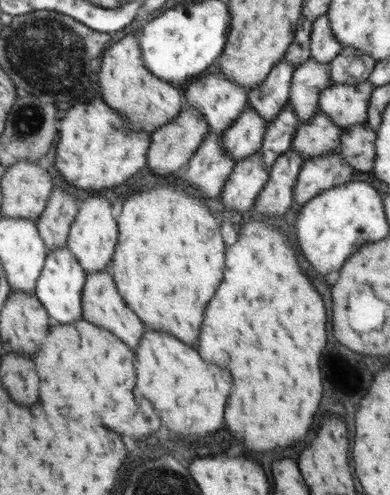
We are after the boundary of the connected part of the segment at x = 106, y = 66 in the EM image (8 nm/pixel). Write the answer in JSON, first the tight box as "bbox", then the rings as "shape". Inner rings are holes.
{"bbox":[99,33,181,133],"shape":[[[131,33],[111,45],[111,49],[106,49],[102,59],[102,73],[99,77],[99,85],[103,88],[103,99],[113,109],[116,109],[123,118],[126,119],[128,126],[132,130],[153,133],[158,127],[169,123],[181,111],[181,93],[177,86],[170,82],[163,81],[162,78],[155,77],[154,73],[146,66],[145,59],[142,57],[142,46],[137,33]]]}

